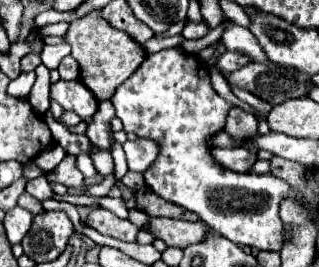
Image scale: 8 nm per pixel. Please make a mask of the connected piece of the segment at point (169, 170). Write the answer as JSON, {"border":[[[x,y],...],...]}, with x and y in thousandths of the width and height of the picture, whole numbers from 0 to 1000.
{"border":[[[552,180],[464,202],[451,240],[364,337],[351,390],[395,494],[508,539],[495,599],[451,652],[470,712],[614,794],[671,869],[746,921],[803,936],[884,929],[890,884],[871,764],[884,742],[922,734],[922,719],[853,652],[752,652],[671,614],[646,524],[702,479],[727,390],[665,337],[646,240],[608,202],[558,195]]]}

